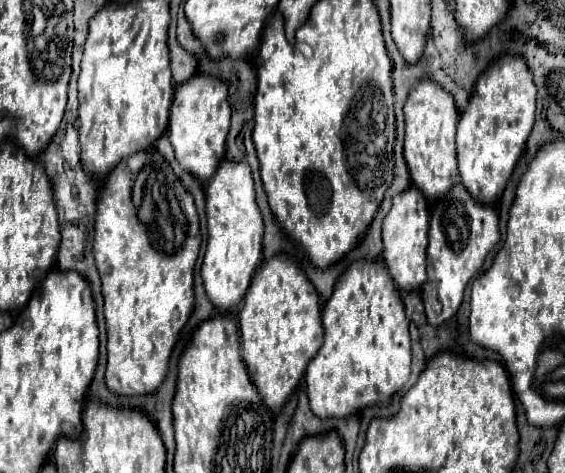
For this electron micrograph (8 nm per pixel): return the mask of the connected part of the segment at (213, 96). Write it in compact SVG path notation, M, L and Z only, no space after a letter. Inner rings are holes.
M195 75L175 89L169 115L169 139L179 165L207 183L225 157L225 139L231 123L231 107L227 103L227 85L209 75Z

